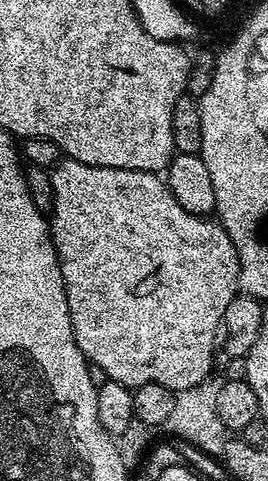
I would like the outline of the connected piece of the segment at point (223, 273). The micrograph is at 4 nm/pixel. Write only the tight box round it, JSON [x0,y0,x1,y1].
[50,157,240,391]

